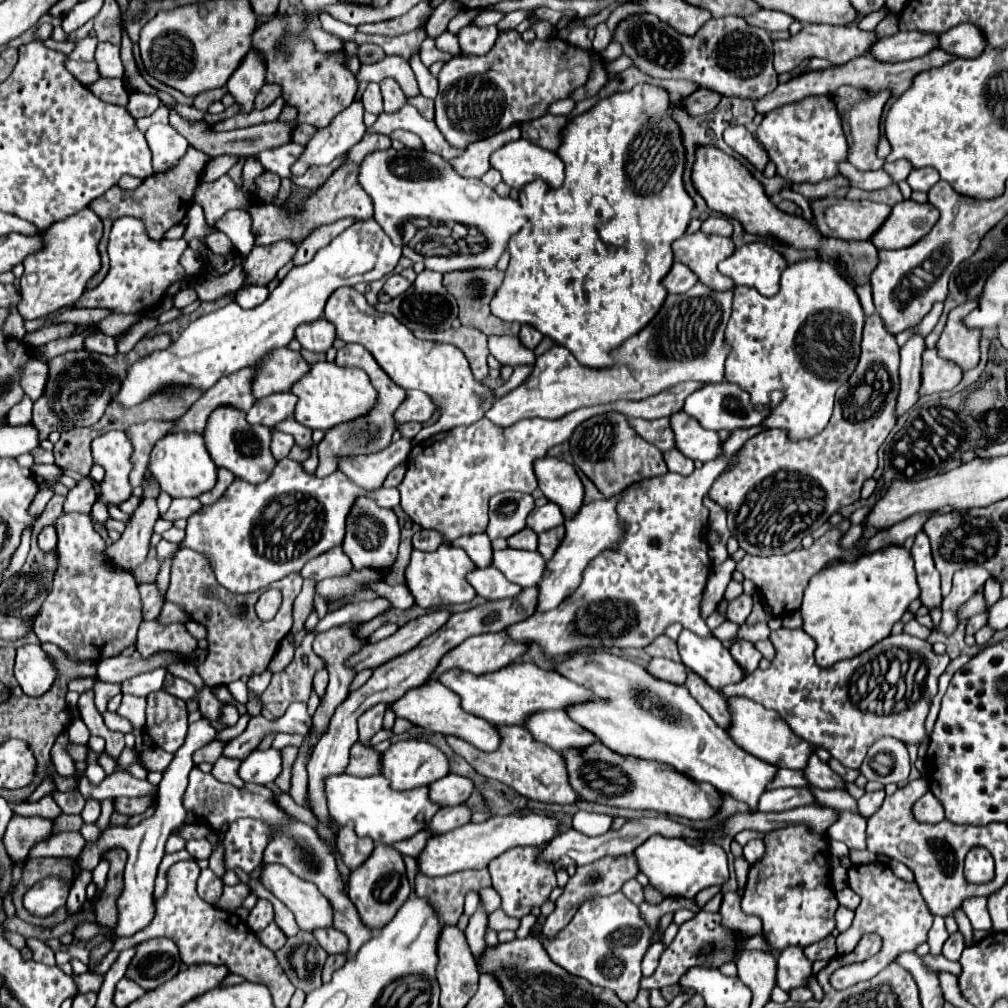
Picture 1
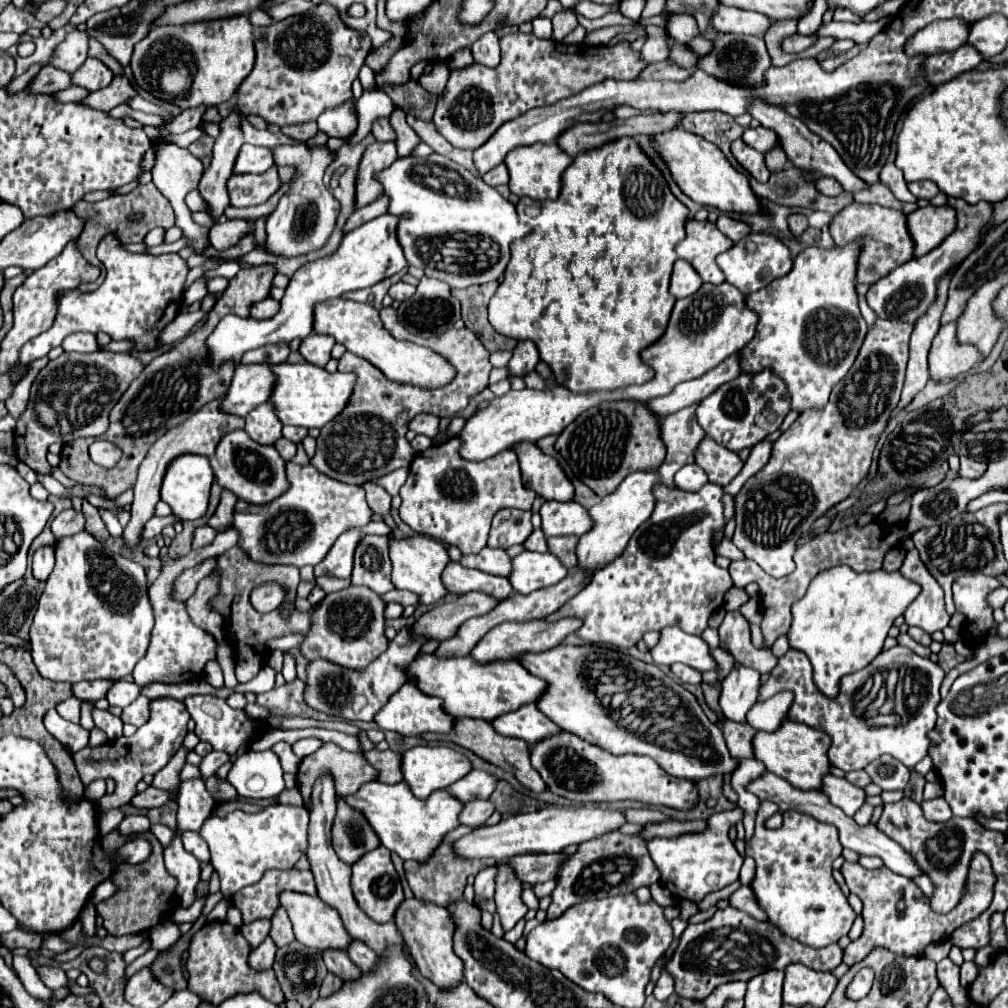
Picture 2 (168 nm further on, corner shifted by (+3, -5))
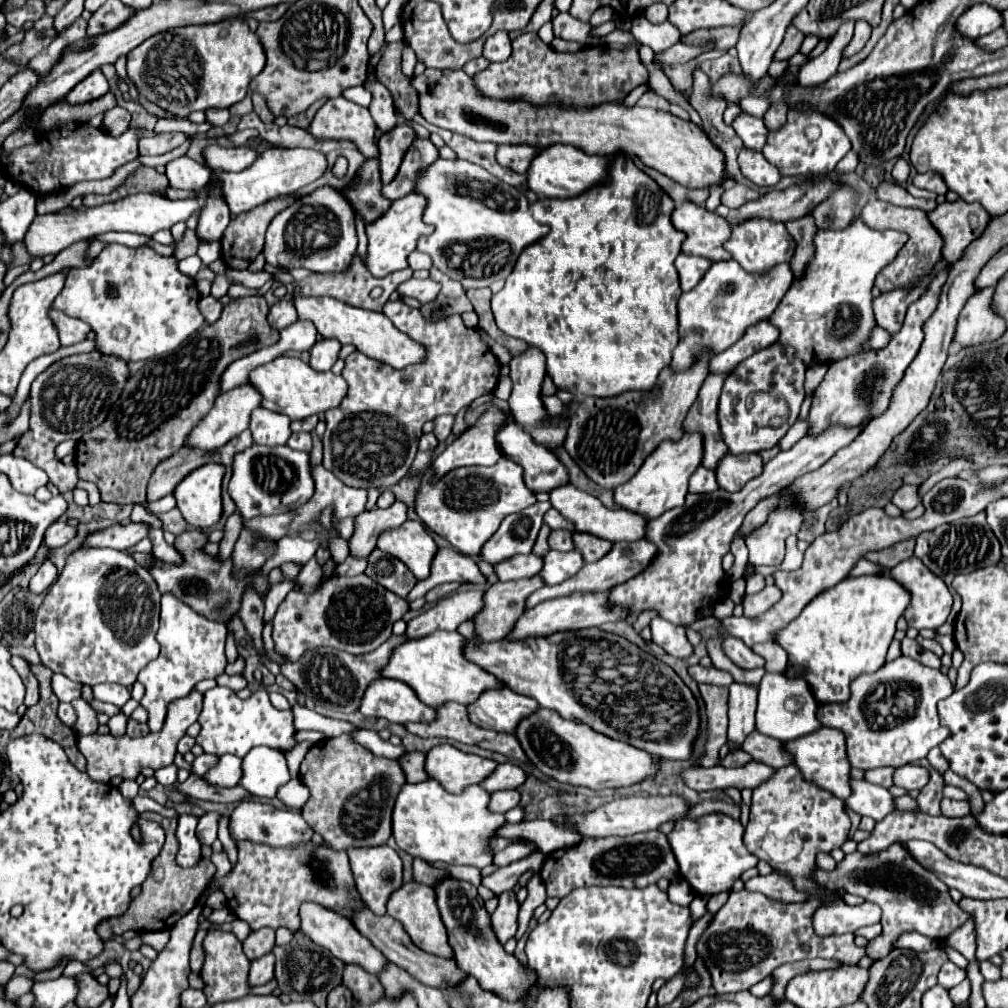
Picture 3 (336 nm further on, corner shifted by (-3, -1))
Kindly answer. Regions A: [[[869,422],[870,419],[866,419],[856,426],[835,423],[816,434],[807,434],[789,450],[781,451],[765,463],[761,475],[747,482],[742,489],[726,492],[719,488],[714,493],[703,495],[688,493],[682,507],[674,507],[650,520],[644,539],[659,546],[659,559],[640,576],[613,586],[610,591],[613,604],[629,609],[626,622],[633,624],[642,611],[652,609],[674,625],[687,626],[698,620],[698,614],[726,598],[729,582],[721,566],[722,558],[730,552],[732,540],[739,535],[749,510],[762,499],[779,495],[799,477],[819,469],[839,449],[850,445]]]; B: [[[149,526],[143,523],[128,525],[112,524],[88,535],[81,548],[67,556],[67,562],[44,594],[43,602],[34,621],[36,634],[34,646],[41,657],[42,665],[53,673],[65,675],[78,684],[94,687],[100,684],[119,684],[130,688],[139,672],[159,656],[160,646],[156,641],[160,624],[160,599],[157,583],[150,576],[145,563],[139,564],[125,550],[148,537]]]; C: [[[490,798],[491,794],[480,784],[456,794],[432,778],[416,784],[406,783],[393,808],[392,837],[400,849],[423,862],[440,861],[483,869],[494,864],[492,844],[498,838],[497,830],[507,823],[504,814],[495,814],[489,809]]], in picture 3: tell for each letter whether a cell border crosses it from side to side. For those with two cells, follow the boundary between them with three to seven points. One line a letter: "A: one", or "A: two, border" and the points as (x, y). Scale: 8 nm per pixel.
A: one
B: two, border (81, 548), (108, 547), (124, 552)
C: one

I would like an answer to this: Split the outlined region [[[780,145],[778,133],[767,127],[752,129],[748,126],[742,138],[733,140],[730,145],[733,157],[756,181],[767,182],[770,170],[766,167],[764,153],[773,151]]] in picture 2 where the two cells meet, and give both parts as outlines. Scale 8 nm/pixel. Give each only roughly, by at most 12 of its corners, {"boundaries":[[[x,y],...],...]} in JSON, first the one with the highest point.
{"boundaries":[[[767,127],[743,132],[743,142],[760,153],[780,145],[778,133]],[[733,140],[730,150],[756,181],[767,182],[772,173],[764,153]]]}

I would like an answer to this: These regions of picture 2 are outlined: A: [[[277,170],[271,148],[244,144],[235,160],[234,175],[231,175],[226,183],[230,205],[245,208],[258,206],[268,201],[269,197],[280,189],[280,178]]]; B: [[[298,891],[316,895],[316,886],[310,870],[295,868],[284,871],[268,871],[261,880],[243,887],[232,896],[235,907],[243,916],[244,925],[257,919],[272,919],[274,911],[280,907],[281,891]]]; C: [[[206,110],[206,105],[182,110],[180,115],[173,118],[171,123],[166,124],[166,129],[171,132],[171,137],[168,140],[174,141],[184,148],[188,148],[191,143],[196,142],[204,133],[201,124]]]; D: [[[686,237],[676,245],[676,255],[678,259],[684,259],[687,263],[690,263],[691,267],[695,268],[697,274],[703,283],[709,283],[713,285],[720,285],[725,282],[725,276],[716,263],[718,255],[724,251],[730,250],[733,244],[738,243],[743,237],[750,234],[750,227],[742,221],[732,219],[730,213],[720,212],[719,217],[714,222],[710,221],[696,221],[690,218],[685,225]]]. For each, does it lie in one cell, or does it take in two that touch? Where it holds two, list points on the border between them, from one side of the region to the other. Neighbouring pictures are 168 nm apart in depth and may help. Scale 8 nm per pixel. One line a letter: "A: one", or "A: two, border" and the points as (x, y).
A: two, border (275, 167), (269, 167), (260, 173), (234, 173)
B: one
C: two, border (200, 127), (195, 126), (183, 132), (171, 134)
D: two, border (714, 223), (723, 233), (734, 243)

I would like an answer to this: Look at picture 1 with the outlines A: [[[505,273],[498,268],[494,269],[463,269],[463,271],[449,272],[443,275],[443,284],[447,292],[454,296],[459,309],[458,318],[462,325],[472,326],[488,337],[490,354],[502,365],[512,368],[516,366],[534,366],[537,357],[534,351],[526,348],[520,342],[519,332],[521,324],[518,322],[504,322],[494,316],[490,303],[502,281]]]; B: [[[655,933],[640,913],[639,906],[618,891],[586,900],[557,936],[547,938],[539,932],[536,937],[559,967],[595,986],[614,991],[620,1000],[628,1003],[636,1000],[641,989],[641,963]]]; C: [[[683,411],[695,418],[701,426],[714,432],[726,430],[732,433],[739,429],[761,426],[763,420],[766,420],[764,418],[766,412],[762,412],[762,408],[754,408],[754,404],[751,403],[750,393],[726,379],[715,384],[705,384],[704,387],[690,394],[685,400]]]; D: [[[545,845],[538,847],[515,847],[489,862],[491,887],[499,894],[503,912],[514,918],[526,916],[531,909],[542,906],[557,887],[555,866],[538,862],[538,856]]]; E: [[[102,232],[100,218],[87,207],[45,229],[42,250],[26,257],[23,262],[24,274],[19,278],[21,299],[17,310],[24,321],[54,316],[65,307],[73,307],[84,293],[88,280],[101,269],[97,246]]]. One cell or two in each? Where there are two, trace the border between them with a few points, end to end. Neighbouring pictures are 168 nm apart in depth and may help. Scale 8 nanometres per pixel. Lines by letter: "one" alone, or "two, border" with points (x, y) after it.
A: two, border (489, 337), (502, 334), (516, 337)
B: one
C: one
D: one
E: one

